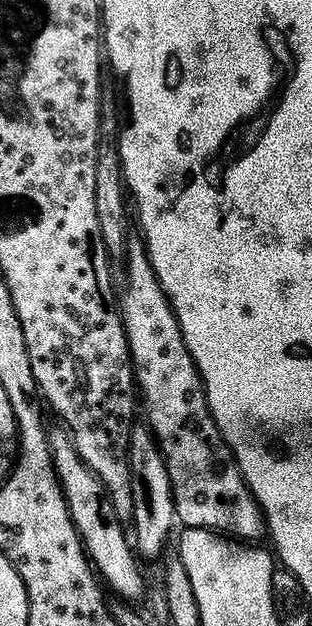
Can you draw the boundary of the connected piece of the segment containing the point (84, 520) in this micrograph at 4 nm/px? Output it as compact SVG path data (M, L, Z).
M57 427L57 430L49 433L49 446L73 526L77 528L77 534L80 535L81 543L85 546L86 554L100 580L110 590L113 588L117 592L116 596L126 603L136 603L141 596L142 600L147 593L145 577L140 569L142 566L130 538L125 538L125 527L115 515L115 507L109 502L103 483L89 470L87 463L79 459L73 440L64 428Z

